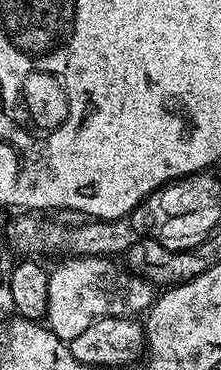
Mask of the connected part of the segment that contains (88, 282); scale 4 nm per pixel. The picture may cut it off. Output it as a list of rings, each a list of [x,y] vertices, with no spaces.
[[[73,255],[49,274],[44,320],[54,335],[68,343],[75,339],[75,335],[79,335],[99,319],[136,318],[144,314],[154,300],[154,286],[124,264],[108,257]]]

